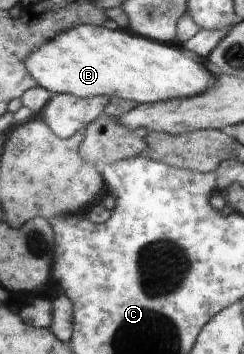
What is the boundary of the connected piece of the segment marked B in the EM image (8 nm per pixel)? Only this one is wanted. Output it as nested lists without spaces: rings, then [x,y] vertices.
[[[86,24],[58,34],[58,38],[48,44],[44,42],[26,58],[26,67],[39,86],[52,96],[116,96],[136,105],[196,96],[215,85],[214,76],[202,70],[204,66],[200,62],[194,62],[194,58],[174,46],[158,44],[122,30]]]

